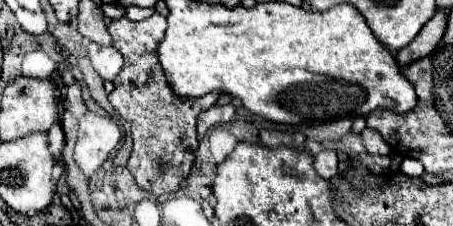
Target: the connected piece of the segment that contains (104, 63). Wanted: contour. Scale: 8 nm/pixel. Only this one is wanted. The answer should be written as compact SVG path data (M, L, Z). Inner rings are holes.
M89 43L89 59L91 59L95 71L105 81L113 81L123 67L121 53L115 47L101 47L97 43Z

